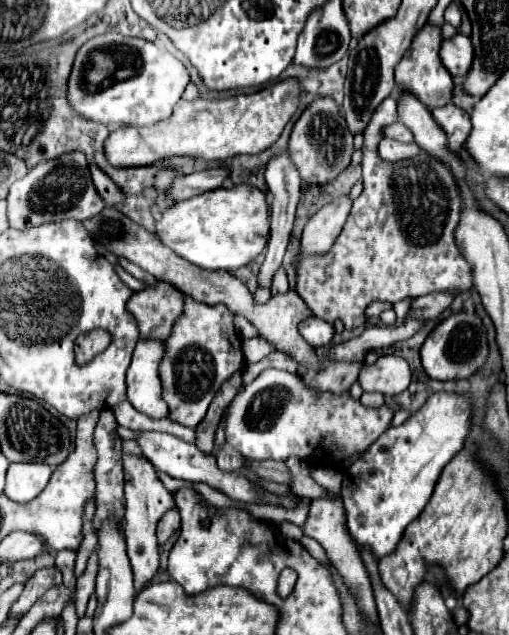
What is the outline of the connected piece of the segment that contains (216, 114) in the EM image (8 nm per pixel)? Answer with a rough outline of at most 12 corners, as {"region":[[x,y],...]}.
{"region":[[289,77],[251,95],[181,99],[151,127],[117,127],[117,167],[229,159],[279,139]]}

